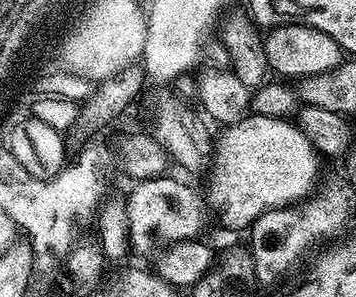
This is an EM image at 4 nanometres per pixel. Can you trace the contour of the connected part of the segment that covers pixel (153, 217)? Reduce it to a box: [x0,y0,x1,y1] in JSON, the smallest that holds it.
[126,176,208,254]

